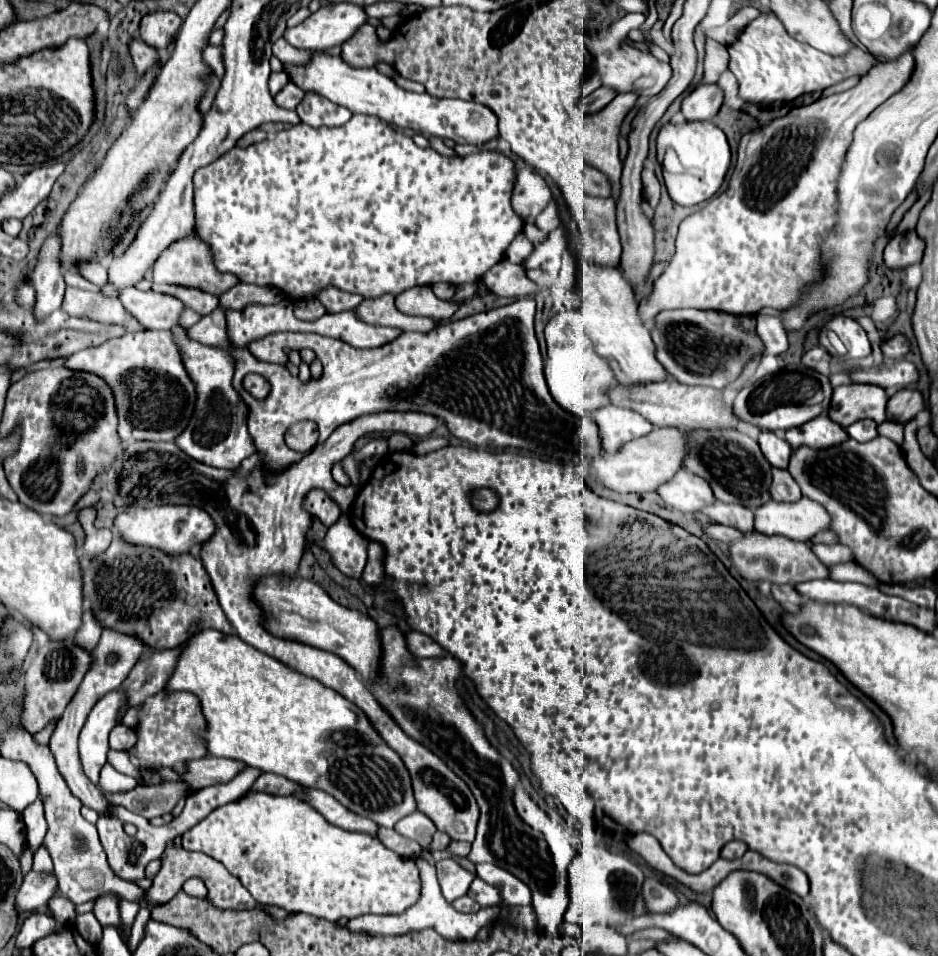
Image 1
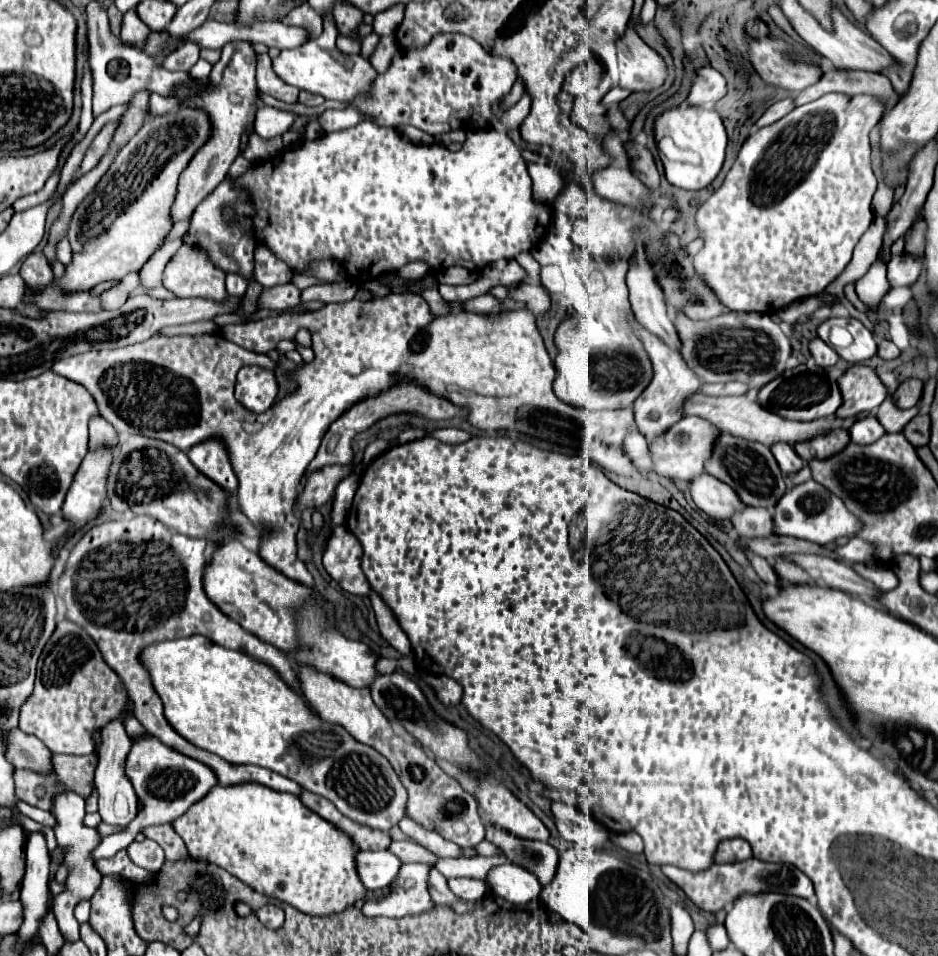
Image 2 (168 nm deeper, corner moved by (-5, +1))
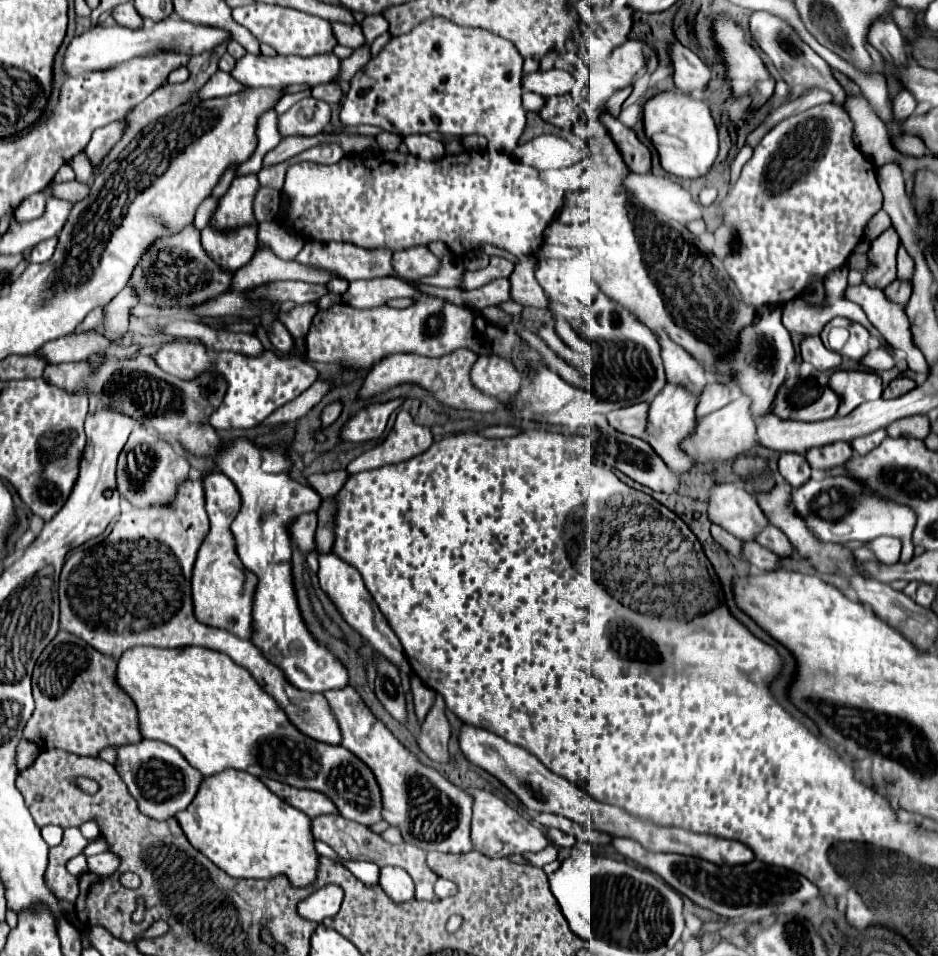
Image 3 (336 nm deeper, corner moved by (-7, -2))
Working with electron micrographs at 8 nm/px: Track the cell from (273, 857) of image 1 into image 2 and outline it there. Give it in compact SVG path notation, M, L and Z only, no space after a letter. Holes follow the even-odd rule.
M241 783L235 787L223 787L223 785L213 787L199 803L191 805L185 815L175 819L173 827L179 833L179 837L185 841L191 857L203 859L207 863L215 863L223 867L227 873L241 879L243 883L257 889L259 893L285 901L309 915L339 913L341 909L355 905L361 899L367 901L387 893L387 887L375 893L365 891L355 871L357 849L353 847L347 835L335 829L329 821L315 815L311 809L303 807L299 797L291 793L271 791L259 783Z

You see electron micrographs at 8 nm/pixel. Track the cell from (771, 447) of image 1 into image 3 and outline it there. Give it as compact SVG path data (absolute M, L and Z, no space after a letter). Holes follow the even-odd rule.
M785 452L779 458L779 472L781 476L793 486L801 486L811 478L811 466L807 464L805 456L801 454L793 454L793 452Z

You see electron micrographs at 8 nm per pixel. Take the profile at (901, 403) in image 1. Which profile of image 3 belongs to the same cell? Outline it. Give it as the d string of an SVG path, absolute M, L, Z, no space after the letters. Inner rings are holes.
M895 378L895 380L885 388L883 398L899 398L899 396L911 392L915 386L917 386L917 384L915 384L915 380L911 380L911 378Z

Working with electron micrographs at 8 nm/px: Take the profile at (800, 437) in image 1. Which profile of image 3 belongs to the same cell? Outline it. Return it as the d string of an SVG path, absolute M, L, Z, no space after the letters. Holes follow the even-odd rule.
M835 442L829 446L813 448L807 452L807 462L815 470L829 470L833 466L843 466L853 456L849 442Z

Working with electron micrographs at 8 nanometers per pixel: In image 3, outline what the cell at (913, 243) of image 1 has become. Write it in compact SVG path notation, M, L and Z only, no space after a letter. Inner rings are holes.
M897 278L885 290L889 290L889 298L893 298L893 302L905 304L909 300L909 296L911 296L911 282Z

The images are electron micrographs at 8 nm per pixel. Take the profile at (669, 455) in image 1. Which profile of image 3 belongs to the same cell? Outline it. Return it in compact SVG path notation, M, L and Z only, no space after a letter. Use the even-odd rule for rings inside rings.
M741 396L735 402L727 404L721 410L715 410L703 418L695 420L695 430L693 434L689 434L679 448L695 462L695 466L703 466L715 460L731 460L743 452L747 452L749 448L755 446L755 422L753 422L753 414L749 410L749 398Z

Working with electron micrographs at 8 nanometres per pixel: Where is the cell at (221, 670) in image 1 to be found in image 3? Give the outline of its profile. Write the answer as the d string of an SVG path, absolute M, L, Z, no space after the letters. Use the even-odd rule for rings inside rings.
M137 646L127 650L117 664L117 682L133 698L139 710L139 724L143 738L161 740L169 746L181 750L189 764L197 766L203 776L219 774L225 768L243 770L253 776L267 776L277 782L285 782L295 788L317 790L333 800L339 814L347 820L371 826L381 822L383 816L383 796L375 780L375 774L365 762L361 762L353 752L345 750L341 744L333 746L327 742L313 740L299 732L285 710L271 698L257 680L243 666L235 664L227 654L209 648L153 648Z

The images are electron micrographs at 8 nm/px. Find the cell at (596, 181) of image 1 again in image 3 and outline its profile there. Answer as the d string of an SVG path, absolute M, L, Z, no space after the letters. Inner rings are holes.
M627 174L627 178L623 180L623 188L631 192L647 210L665 214L667 218L681 224L701 218L701 206L693 202L689 190L669 178L653 174Z

